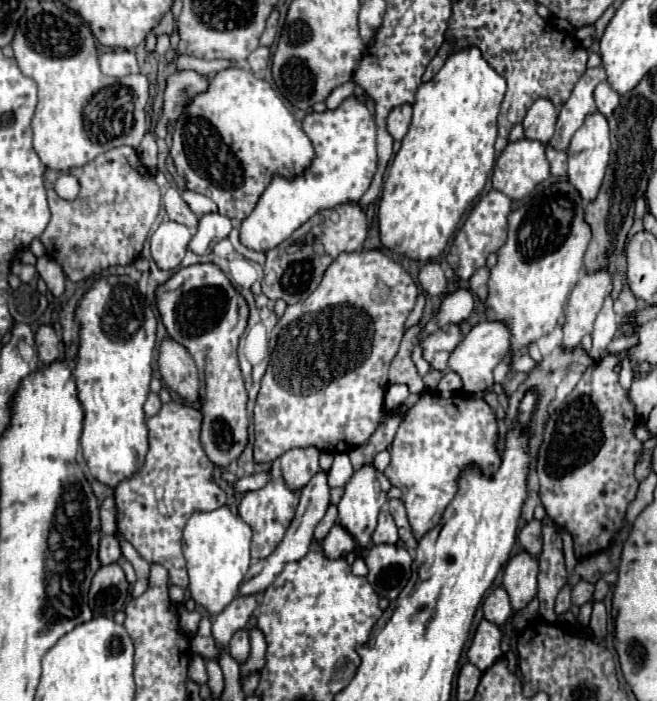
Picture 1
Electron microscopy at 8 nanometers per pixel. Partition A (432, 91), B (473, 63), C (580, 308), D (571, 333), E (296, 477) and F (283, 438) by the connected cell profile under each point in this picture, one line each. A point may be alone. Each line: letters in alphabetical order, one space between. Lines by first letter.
A B
C D
E
F

